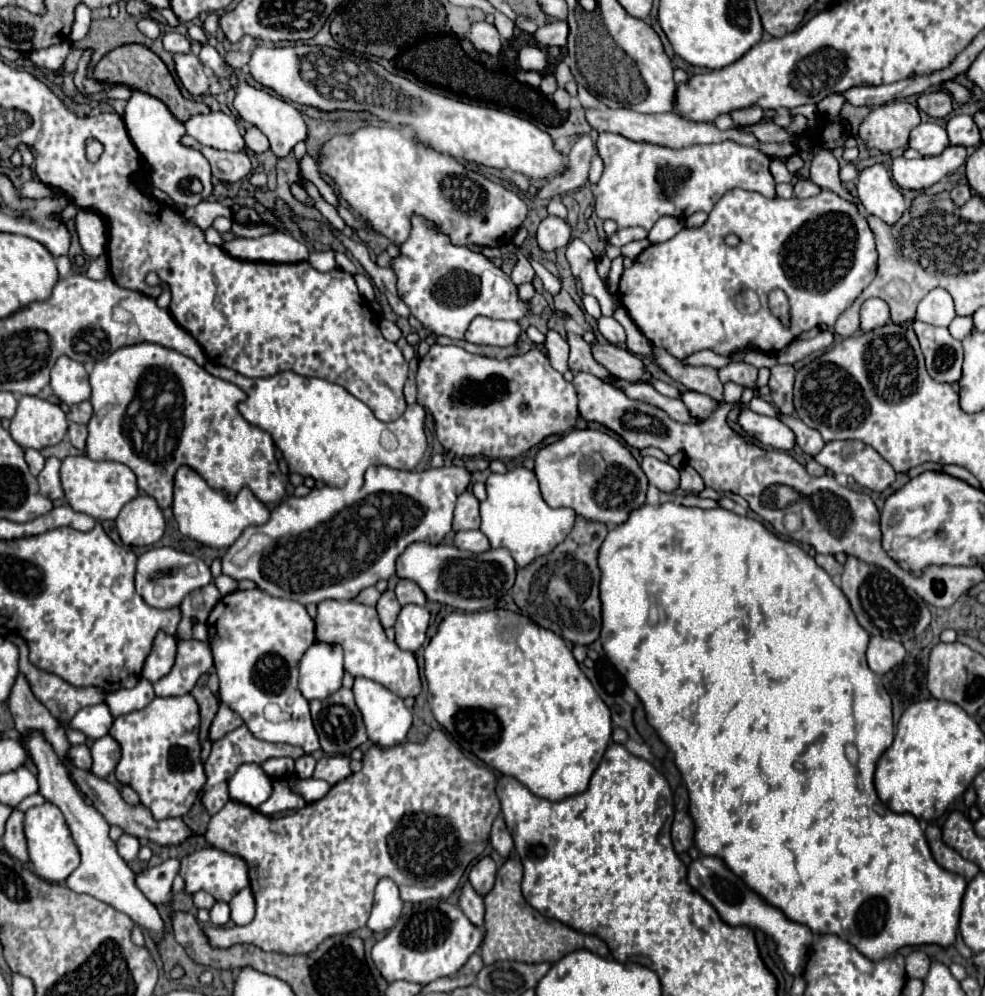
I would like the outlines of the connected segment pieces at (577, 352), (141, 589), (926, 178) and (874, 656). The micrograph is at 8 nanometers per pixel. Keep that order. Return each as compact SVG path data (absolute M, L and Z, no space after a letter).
M567 332L567 342L571 346L571 354L569 354L569 368L573 372L589 372L589 374L595 374L599 376L601 380L605 380L607 384L613 384L613 380L609 378L609 372L595 362L593 354L591 354L591 344L587 344L583 340L583 336L575 334L575 332Z
M151 548L145 554L141 554L137 562L137 574L135 574L137 592L153 608L161 610L175 608L189 592L203 588L209 582L213 582L213 576L209 572L209 566L201 558L177 552L173 548Z
M947 146L945 152L941 152L939 156L913 158L913 160L897 156L893 158L889 170L893 180L901 188L923 190L939 182L943 176L957 172L957 168L965 164L965 160L967 160L965 146Z
M881 636L871 638L869 648L867 648L867 664L875 674L879 674L879 676L887 674L903 658L905 658L905 648L901 642L885 640Z

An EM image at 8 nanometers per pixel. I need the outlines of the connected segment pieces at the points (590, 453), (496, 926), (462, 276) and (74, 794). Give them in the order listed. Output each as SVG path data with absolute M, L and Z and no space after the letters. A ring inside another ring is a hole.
M569 430L559 440L543 446L535 454L535 476L543 500L551 508L573 508L587 520L609 526L623 524L631 510L645 504L647 476L633 454L613 436L601 430Z
M509 858L499 870L493 890L485 896L485 940L481 946L481 956L485 964L493 964L497 960L517 960L517 962L557 962L561 956L575 952L577 948L585 948L597 956L607 958L609 948L607 944L591 934L575 932L573 928L543 918L533 906L529 906L521 894L521 878L523 878L523 866L517 858ZM523 908L525 908L525 920L523 920Z
M411 216L411 234L399 244L399 256L391 258L397 276L397 294L431 334L463 340L475 316L521 320L531 312L531 302L519 298L517 286L481 252L455 246L439 224L425 216Z
M37 732L31 734L29 740L27 740L27 748L29 748L29 754L31 754L37 770L39 770L39 776L37 776L39 778L39 792L45 796L45 800L55 804L63 812L63 816L67 820L67 826L69 826L69 830L73 834L73 840L75 840L75 844L77 844L77 848L81 852L81 864L67 878L67 886L71 890L75 890L75 892L91 894L97 900L101 900L101 902L113 906L115 910L127 914L135 924L147 928L155 942L161 942L161 938L165 936L165 924L163 924L157 908L135 886L135 872L117 854L115 842L109 838L109 824L107 824L107 820L93 806L85 804L85 800L79 794L77 786L69 778L67 768L61 764L59 756L43 740L41 734L37 734Z

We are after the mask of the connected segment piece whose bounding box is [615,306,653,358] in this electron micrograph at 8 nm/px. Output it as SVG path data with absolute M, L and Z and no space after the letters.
M623 306L621 308L617 308L617 312L615 312L615 318L623 324L623 328L625 328L625 332L627 332L627 348L633 352L633 354L637 354L637 356L653 356L651 354L651 342L643 336L643 332L633 324L633 320L629 318L629 314L623 310Z

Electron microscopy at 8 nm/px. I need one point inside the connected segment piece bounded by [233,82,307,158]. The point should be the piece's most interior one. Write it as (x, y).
(279, 121)

